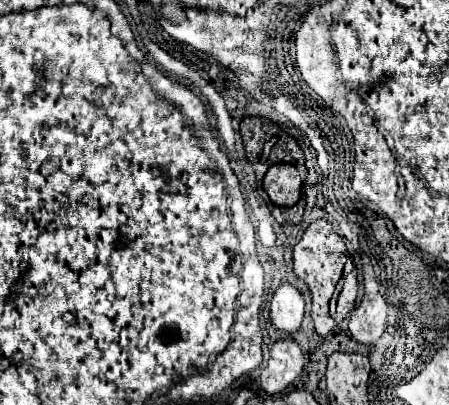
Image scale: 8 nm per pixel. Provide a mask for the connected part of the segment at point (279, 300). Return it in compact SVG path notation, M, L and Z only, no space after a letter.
M282 283L270 301L270 319L274 329L292 335L300 329L302 317L304 317L304 299L300 291L290 283Z

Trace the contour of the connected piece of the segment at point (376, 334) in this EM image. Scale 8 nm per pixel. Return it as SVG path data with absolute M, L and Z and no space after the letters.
M364 281L364 285L364 297L352 311L348 329L356 341L372 345L386 331L386 301L378 291L376 281Z

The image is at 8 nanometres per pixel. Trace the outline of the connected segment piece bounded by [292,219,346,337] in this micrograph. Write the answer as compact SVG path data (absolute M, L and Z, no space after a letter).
M324 219L314 221L312 225L308 225L302 239L294 247L294 265L292 265L292 269L294 269L294 275L300 281L304 281L308 285L310 293L312 293L312 319L314 319L316 333L320 337L328 335L336 327L336 321L330 317L330 311L328 311L328 301L330 301L330 297L334 293L334 287L336 287L338 279L342 277L342 267L346 263L346 255L340 253L340 251L346 251L344 239Z

